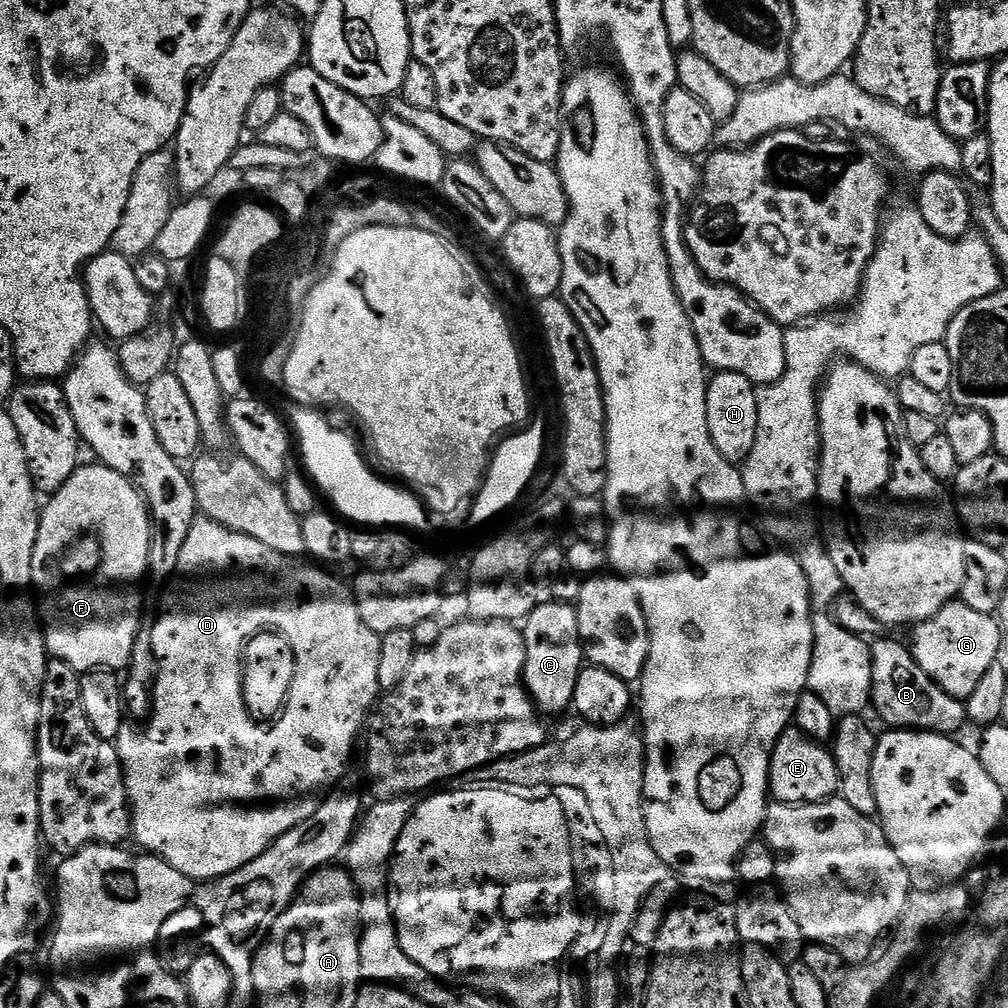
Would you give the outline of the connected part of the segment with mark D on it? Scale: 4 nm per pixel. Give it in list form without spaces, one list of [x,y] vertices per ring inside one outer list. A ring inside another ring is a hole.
[[[198,518],[190,526],[190,534],[186,534],[186,543],[182,546],[182,554],[178,554],[177,573],[188,575],[172,592],[168,600],[168,609],[157,618],[156,624],[151,625],[154,658],[158,662],[156,669],[156,683],[152,689],[152,714],[147,721],[145,732],[132,732],[116,737],[114,743],[120,754],[120,765],[124,767],[124,781],[128,791],[128,807],[132,809],[131,839],[141,844],[145,853],[158,856],[166,861],[174,870],[182,870],[190,879],[203,882],[213,880],[219,876],[230,874],[246,862],[254,862],[258,854],[265,852],[272,841],[276,840],[286,830],[298,826],[298,822],[305,820],[309,814],[309,805],[299,804],[292,800],[295,796],[308,796],[311,792],[323,793],[331,789],[345,775],[344,767],[352,756],[352,747],[356,739],[361,739],[362,729],[366,724],[366,717],[377,707],[378,697],[381,695],[378,686],[378,650],[380,636],[362,622],[362,614],[358,614],[353,593],[344,589],[340,580],[331,576],[331,571],[311,563],[300,564],[299,559],[283,556],[270,546],[262,546],[254,538],[246,534],[238,534],[226,526],[207,518]],[[259,632],[277,632],[286,638],[286,642],[294,650],[296,669],[294,682],[290,686],[288,700],[284,703],[278,719],[271,726],[253,720],[248,708],[244,704],[244,646]],[[276,800],[284,800],[276,808]]]

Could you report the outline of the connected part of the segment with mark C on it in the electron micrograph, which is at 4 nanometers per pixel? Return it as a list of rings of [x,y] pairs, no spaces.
[[[537,603],[536,609],[523,621],[522,631],[526,652],[524,684],[537,709],[551,717],[572,708],[574,686],[578,686],[578,674],[585,667],[586,657],[578,634],[575,607],[571,604],[547,603]]]

